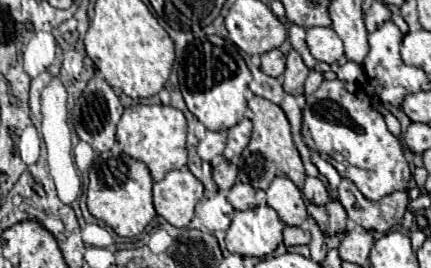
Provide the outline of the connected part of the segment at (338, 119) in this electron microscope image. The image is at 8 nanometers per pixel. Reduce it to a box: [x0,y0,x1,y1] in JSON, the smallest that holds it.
[302,81,412,199]

